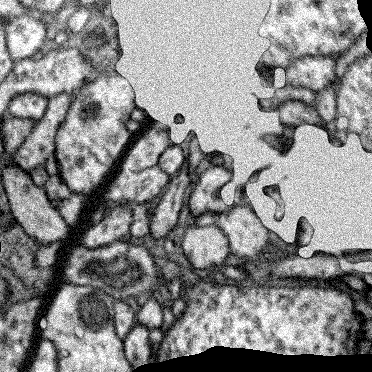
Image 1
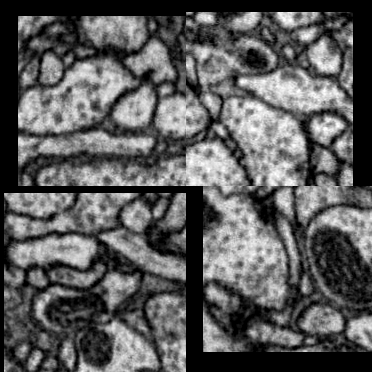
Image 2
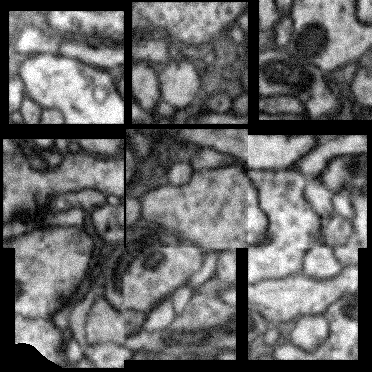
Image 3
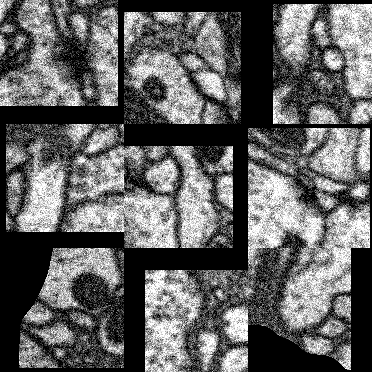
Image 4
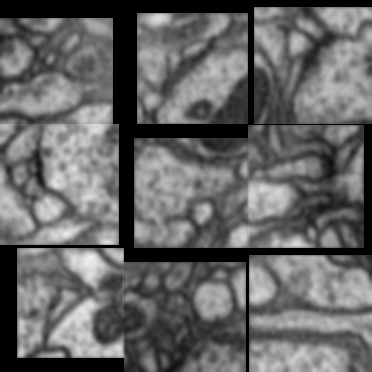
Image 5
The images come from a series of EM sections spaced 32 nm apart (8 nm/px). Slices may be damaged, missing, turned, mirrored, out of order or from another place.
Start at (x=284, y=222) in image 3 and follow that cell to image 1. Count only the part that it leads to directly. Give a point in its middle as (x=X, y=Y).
(x=91, y=151)

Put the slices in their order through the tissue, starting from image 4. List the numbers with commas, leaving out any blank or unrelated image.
4, 3, 2, 5, 1

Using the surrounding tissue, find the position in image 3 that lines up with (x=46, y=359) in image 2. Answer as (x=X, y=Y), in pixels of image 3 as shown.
(x=263, y=22)

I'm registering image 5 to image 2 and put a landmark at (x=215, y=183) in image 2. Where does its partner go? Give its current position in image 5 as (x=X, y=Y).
(x=147, y=185)

